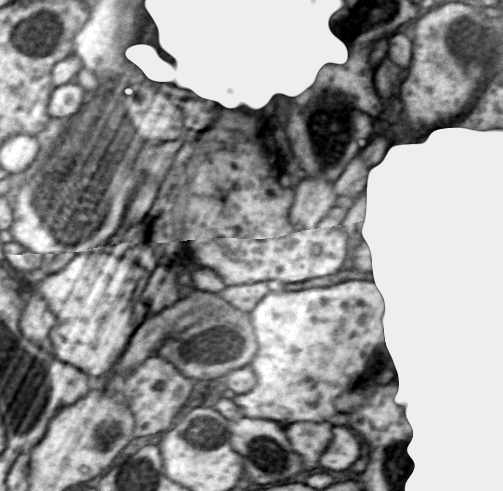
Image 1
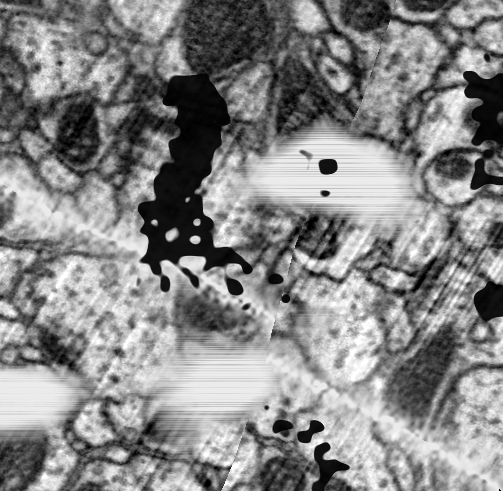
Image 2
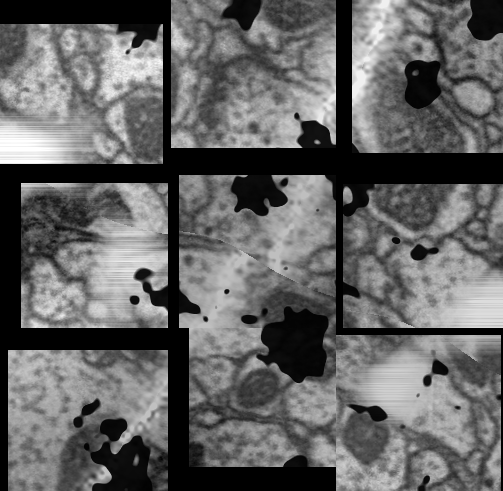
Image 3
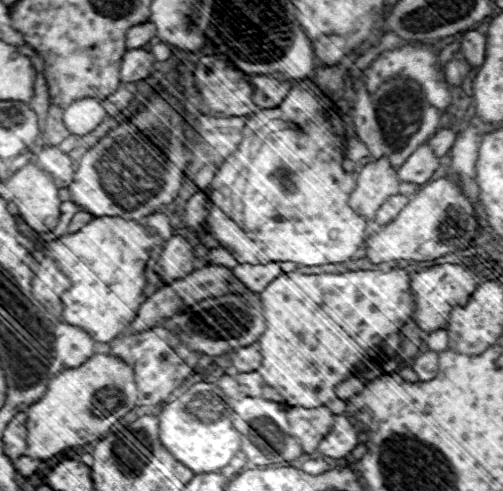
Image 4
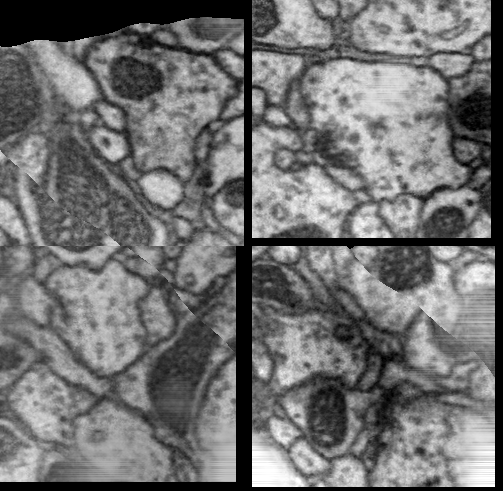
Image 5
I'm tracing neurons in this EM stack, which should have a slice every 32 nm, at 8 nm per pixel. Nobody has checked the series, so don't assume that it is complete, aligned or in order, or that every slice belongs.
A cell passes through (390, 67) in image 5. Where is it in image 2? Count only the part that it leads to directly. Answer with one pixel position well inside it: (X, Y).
(114, 322)

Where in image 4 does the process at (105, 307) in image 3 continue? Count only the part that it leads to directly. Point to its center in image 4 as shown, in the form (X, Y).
(438, 341)

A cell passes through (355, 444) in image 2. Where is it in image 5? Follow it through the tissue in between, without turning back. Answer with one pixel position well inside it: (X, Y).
(119, 443)

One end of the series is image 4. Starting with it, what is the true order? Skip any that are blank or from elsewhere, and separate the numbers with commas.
4, 1, 3, 5, 2

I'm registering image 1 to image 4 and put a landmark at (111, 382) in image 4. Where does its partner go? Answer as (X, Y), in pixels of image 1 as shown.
(109, 416)

